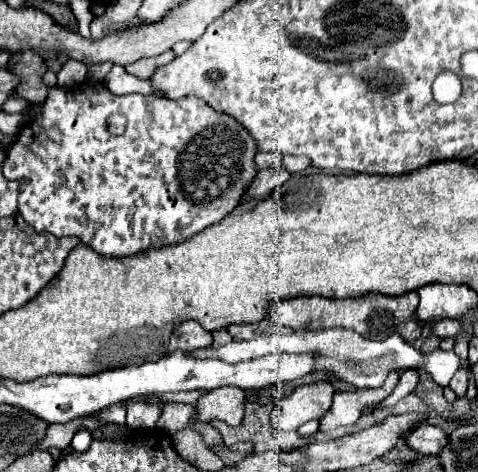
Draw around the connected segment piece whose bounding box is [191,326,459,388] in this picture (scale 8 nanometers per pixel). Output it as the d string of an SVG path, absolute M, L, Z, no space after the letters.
M311 326L311 328L297 328L291 332L273 332L273 334L265 334L265 336L257 336L253 340L235 340L231 344L221 346L219 350L213 348L203 348L203 350L195 350L191 352L191 356L199 356L199 358L219 358L225 360L229 364L235 362L247 362L247 360L255 360L255 358L263 358L269 354L277 354L277 352L285 352L285 354L311 354L311 352L319 352L319 364L315 364L315 370L325 370L331 376L339 378L341 382L347 382L355 388L379 388L383 386L387 374L391 370L397 372L405 372L409 368L415 370L425 370L439 386L447 386L451 376L457 372L459 368L459 358L455 356L455 352L443 352L437 350L433 354L421 354L419 350L411 348L399 334L393 334L381 342L373 342L373 340L363 340L357 332L351 330L343 330L343 328L323 328L323 326Z

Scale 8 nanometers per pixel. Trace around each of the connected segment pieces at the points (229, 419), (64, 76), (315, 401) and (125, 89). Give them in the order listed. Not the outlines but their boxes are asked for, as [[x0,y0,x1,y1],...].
[[199,386,245,426],[57,59,87,88],[271,382,333,432],[105,66,151,94]]

